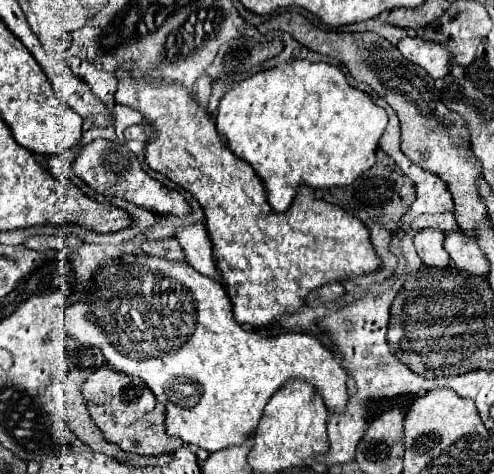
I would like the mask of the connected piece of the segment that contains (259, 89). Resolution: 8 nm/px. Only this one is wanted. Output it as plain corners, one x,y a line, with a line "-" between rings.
289,61
289,63
283,63
283,65
277,65
275,69
269,69
269,71
261,71
241,83
237,83
231,91
227,91
219,103
219,109
217,109
217,133
221,139
227,141
227,147
243,161
247,161
255,173
263,179
265,183
265,189
269,193
269,205
277,211
277,213
283,213
291,207
295,195
297,195
297,189
301,185
307,185
307,187
313,187
313,189
321,189
321,187
337,187
337,185
351,185
361,173
365,173
367,169
373,167
375,163
375,153
377,153
377,147
379,147
379,139
383,135
387,127
387,113
383,107
375,105
371,101
371,97
355,87
351,87
343,75
343,71
337,67
337,65
329,65
329,63
309,63
309,61

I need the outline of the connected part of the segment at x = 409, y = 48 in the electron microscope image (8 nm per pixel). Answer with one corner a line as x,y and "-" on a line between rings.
405,37
403,41
399,41
397,49
403,53
405,59
409,59
411,63
423,67
429,77
439,79
445,77
451,69
451,53
447,49
443,49
441,45
437,45
435,41
425,41
421,37

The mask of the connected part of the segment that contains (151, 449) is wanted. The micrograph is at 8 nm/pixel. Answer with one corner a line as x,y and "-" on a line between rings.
101,367
85,381
83,395
95,425
103,431
107,441
119,445
123,451
137,455
165,455
183,445
181,439
165,433
165,405
155,401
153,391
139,377

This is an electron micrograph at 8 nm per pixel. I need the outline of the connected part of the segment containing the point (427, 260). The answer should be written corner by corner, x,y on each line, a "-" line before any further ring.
423,229
415,235
415,249
427,267
447,267
449,253
443,247
445,235
435,229

